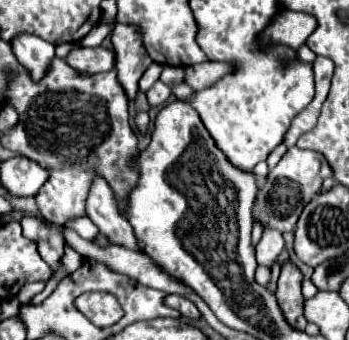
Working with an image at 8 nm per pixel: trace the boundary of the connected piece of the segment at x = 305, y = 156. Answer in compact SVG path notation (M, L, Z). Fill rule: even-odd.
M291 146L283 158L277 162L275 168L269 170L267 180L263 188L257 194L255 206L253 206L253 218L255 222L263 224L263 228L277 228L279 232L291 232L297 224L297 218L305 204L319 192L321 178L333 177L333 170L326 160L321 165L321 154L313 150L303 150L297 146Z

